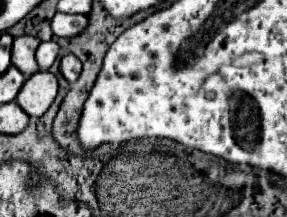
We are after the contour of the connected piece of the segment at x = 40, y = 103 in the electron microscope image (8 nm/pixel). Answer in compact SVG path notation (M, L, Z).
M36 72L24 82L22 90L16 96L16 102L28 116L38 118L48 110L48 106L56 98L56 92L58 92L56 76L50 72Z

